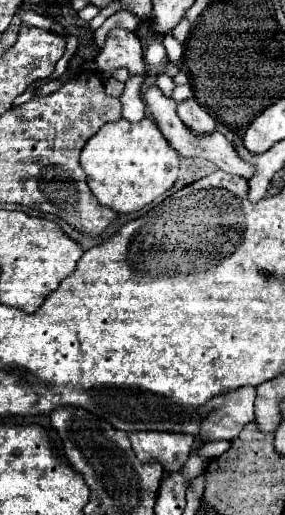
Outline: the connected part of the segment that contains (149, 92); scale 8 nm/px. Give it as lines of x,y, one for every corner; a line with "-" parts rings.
158,85
146,87
144,93
142,93
142,99
144,99
146,107
150,109
150,113
152,113
154,121
156,121
158,129
162,131
162,135
166,137
166,141
178,151
178,155
182,155
182,157
200,157
200,159
204,159
204,161
214,163
218,169
222,169
222,171
226,171
226,173
244,175
246,179
252,177
252,167
236,155
232,143
230,143
222,133
214,131
214,133
210,133
210,135
194,135
194,131
190,131
190,129
182,123
182,119
176,115
176,101
174,101
172,97
166,97
166,95
160,91

